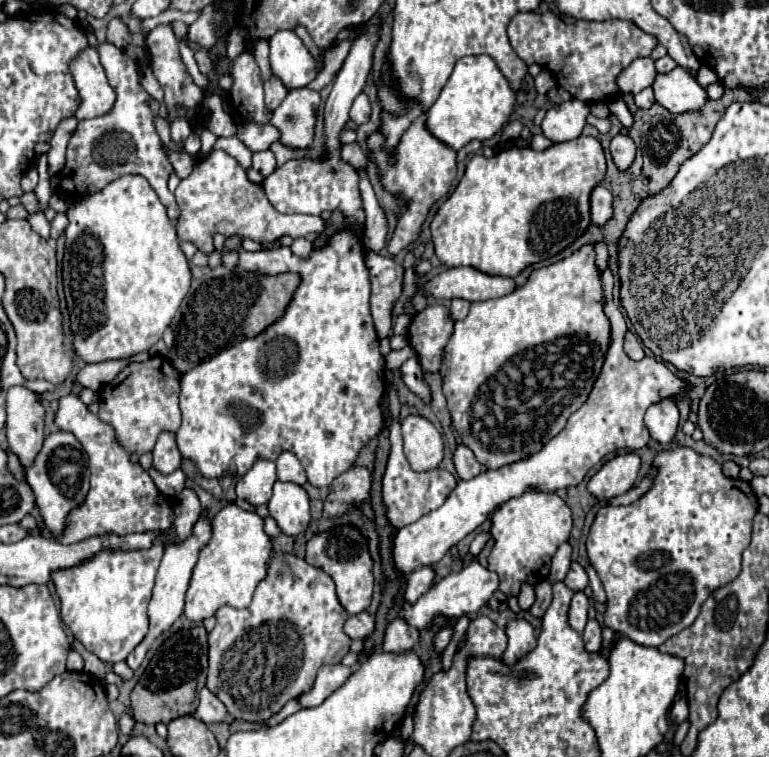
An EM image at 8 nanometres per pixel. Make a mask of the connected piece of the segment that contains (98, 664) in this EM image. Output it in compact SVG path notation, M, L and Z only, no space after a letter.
M74 642L72 648L74 648L82 658L84 658L84 662L86 662L84 670L86 670L88 674L96 676L98 680L104 680L104 676L106 676L106 666L104 666L104 662L102 662L98 656L94 656L92 652L88 652L80 642Z

